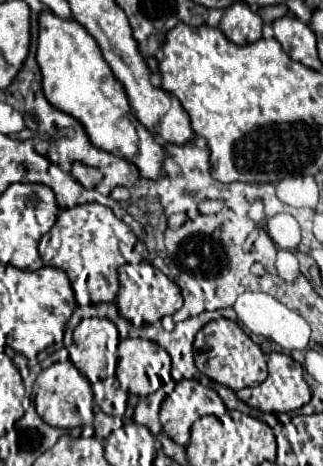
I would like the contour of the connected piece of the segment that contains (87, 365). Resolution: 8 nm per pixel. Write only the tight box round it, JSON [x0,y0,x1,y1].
[69,318,119,384]

